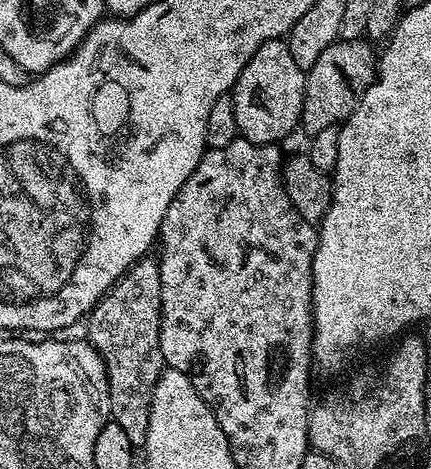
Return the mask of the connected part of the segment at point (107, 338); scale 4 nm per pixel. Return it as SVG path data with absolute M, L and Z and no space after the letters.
M155 257L139 258L131 268L116 281L116 285L92 307L87 315L87 341L100 353L104 367L108 373L110 388L111 421L126 432L130 444L134 448L143 447L148 431L148 421L152 411L152 393L162 371L166 369L162 348L160 347L160 297L162 296L162 280L160 279L160 263Z

